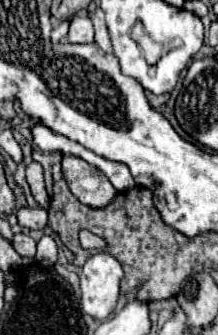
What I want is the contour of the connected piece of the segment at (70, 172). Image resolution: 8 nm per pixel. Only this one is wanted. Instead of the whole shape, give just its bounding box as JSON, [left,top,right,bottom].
[62,156,116,208]

